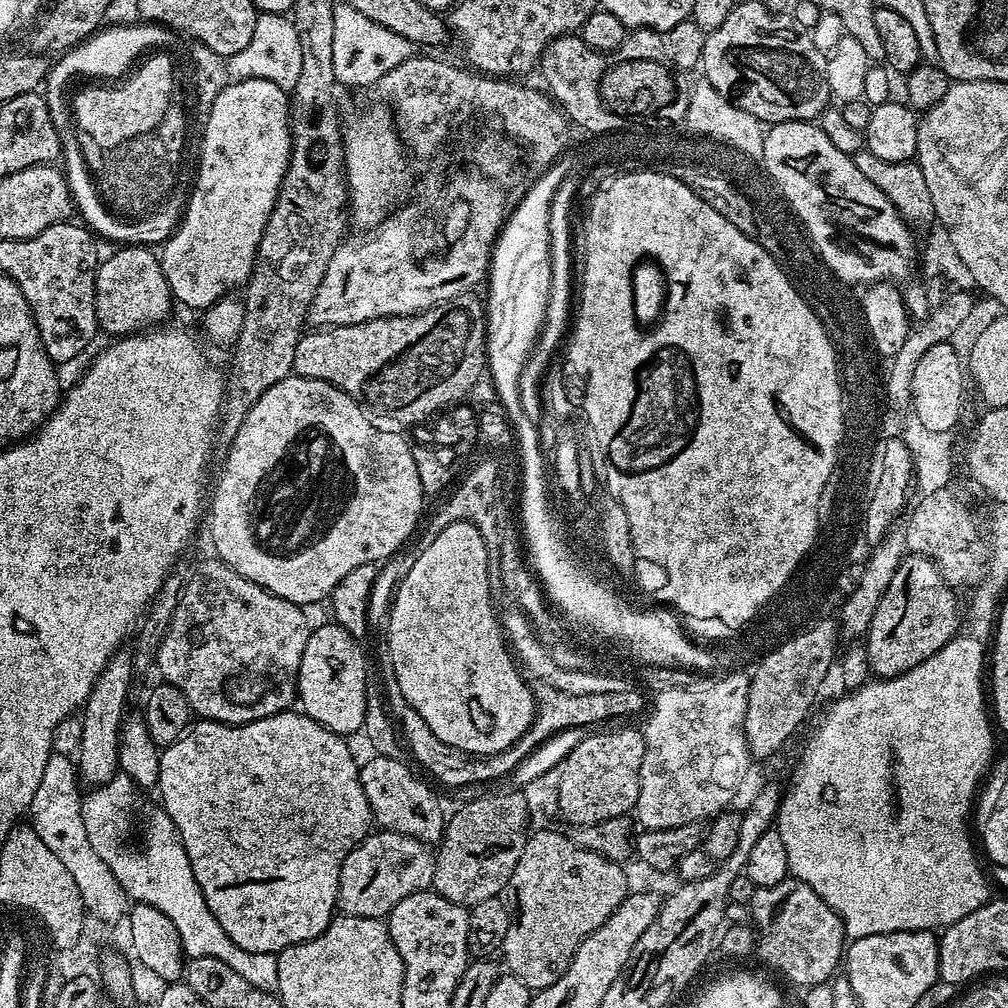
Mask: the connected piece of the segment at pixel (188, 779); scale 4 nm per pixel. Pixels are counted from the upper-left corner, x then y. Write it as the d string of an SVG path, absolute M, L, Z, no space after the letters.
M285 710L261 720L251 720L248 724L219 724L217 720L201 719L189 727L181 740L161 751L158 792L164 795L162 806L170 814L182 838L182 846L190 858L190 866L194 870L194 878L198 878L206 906L210 906L210 914L218 918L218 926L222 926L222 930L226 930L228 937L242 950L279 954L284 948L318 938L332 923L338 908L336 895L342 862L346 854L350 854L350 850L354 850L370 832L368 799L360 781L360 764L352 757L348 743L345 737L311 720L303 711Z

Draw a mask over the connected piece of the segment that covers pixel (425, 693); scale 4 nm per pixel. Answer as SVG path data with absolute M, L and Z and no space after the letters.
M467 519L455 521L441 530L433 543L426 550L418 552L417 560L408 568L400 589L396 592L396 601L392 604L392 613L388 616L388 656L392 659L392 672L396 675L396 684L404 695L403 703L414 709L430 726L430 730L439 740L454 746L462 753L473 756L493 756L502 750L506 750L529 728L536 717L537 700L533 696L533 689L529 681L526 682L520 677L521 669L506 643L505 635L501 631L501 623L497 619L496 610L491 604L490 585L487 581L487 547L483 542L483 534L479 527Z

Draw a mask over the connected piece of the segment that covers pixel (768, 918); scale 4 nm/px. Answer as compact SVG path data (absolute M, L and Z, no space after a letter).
M787 879L773 888L757 888L750 911L754 924L760 927L756 952L765 965L776 960L772 968L792 972L796 986L823 984L837 975L836 967L841 967L846 952L844 922L810 886Z

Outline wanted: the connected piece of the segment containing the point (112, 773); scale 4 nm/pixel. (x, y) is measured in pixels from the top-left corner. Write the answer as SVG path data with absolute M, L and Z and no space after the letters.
M121 650L104 667L94 682L82 709L82 742L78 753L78 776L88 786L108 786L118 776L120 766L120 730L126 719L124 707L128 704L128 683L134 677L134 660Z

